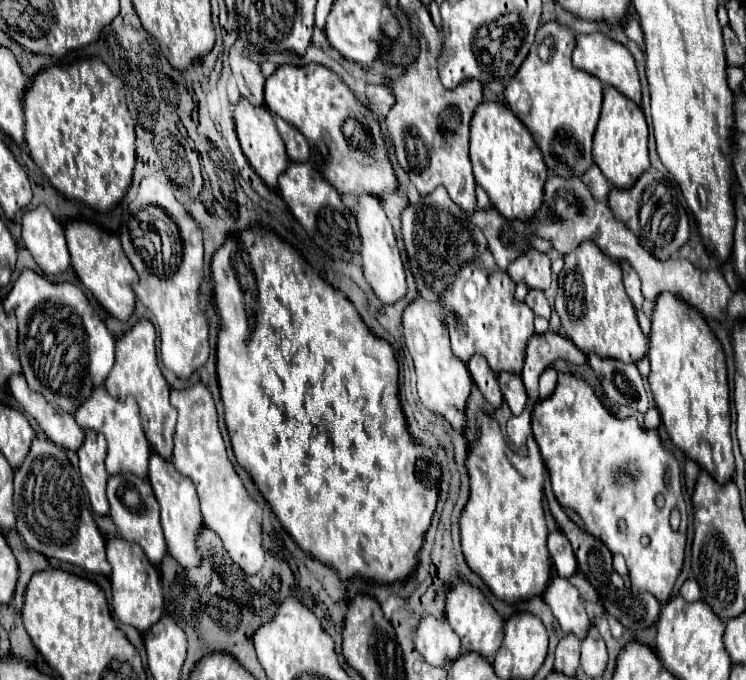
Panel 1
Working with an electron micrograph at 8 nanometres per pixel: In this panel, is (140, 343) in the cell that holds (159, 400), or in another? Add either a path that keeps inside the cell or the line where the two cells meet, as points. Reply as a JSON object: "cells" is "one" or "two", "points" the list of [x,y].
{"cells":"one","points":[[147,391]]}

